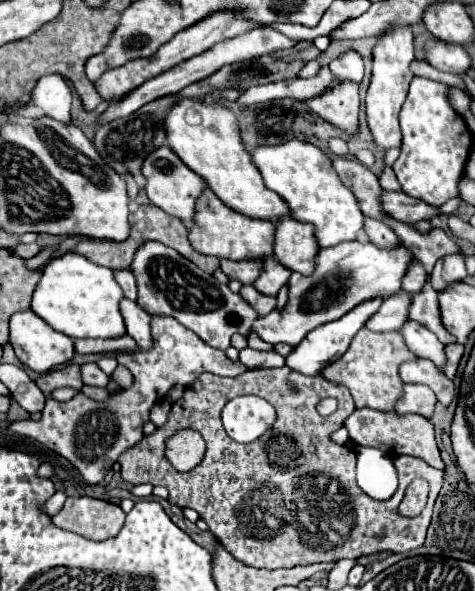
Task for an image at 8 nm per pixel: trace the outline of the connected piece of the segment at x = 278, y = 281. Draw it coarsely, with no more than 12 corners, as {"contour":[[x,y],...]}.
{"contour":[[276,258],[264,260],[254,288],[266,296],[276,296],[288,282],[292,270]]}

